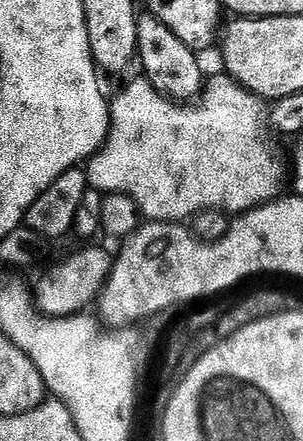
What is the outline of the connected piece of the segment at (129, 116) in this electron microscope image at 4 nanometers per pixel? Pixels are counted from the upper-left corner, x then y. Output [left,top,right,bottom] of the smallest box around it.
[84,74,279,222]

